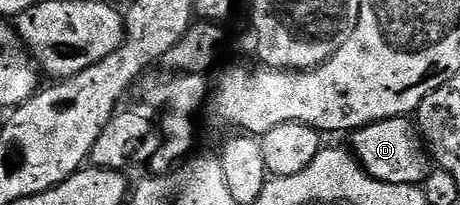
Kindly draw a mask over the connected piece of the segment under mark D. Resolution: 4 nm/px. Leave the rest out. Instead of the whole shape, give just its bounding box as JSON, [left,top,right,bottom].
[351,117,430,187]

